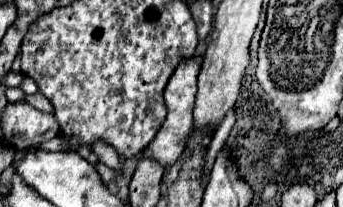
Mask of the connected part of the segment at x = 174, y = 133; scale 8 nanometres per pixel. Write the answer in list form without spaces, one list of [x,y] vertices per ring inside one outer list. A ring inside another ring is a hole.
[[[192,57],[192,59],[182,61],[182,65],[178,65],[174,75],[170,77],[170,81],[164,89],[164,101],[166,101],[166,109],[168,109],[166,121],[162,123],[162,129],[158,131],[154,141],[150,141],[150,145],[142,151],[142,157],[146,157],[146,153],[150,153],[150,157],[154,157],[154,161],[160,161],[164,167],[168,167],[182,155],[182,151],[186,147],[186,139],[192,133],[192,109],[194,109],[198,71],[200,71],[200,59]]]

